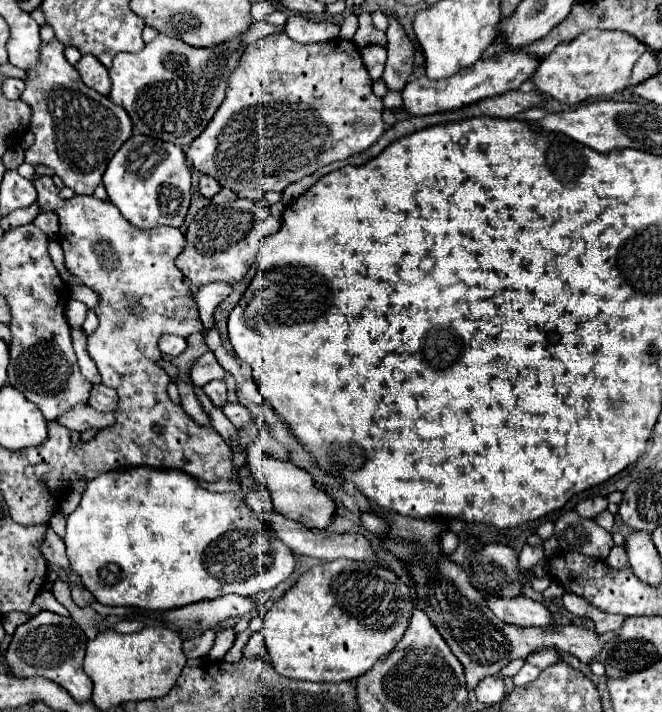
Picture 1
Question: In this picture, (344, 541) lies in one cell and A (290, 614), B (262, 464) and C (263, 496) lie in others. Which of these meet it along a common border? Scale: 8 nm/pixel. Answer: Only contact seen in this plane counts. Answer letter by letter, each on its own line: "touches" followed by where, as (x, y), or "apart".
A: touches (349, 559)
B: touches (299, 521)
C: touches (265, 512)

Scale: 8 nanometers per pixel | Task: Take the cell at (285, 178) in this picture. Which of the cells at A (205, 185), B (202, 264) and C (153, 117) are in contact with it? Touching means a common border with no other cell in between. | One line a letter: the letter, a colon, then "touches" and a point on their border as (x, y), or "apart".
A: touches (213, 179)
B: touches (248, 199)
C: touches (223, 98)

